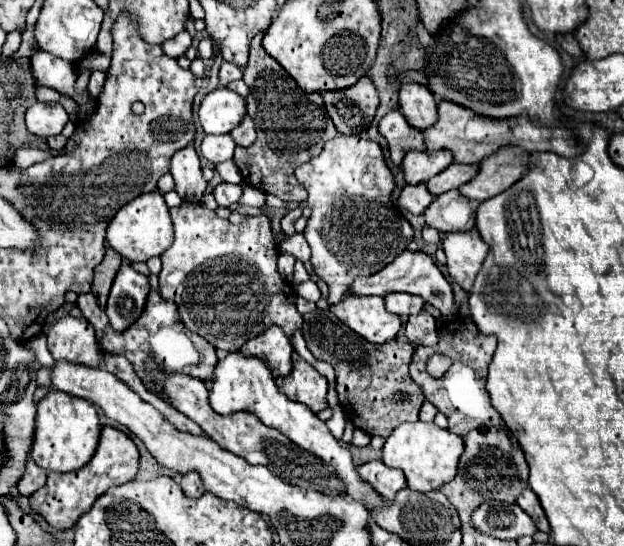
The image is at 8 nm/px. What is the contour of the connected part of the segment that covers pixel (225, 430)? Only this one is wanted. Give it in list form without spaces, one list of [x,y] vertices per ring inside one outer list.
[[[148,363],[148,373],[158,379],[158,383],[164,389],[164,399],[174,405],[178,411],[182,411],[186,417],[190,417],[194,423],[198,423],[202,427],[202,431],[216,441],[222,449],[246,459],[250,465],[264,465],[268,467],[274,475],[278,475],[280,479],[284,479],[290,485],[302,487],[302,489],[314,489],[320,493],[328,493],[328,495],[342,495],[346,493],[344,483],[338,479],[336,471],[326,465],[322,459],[314,457],[312,453],[300,449],[298,445],[294,445],[288,437],[284,437],[280,431],[266,427],[260,419],[256,419],[252,413],[234,413],[234,415],[218,415],[210,403],[208,403],[208,389],[200,379],[188,377],[188,375],[162,375],[162,371],[158,371],[154,367],[154,363]]]

